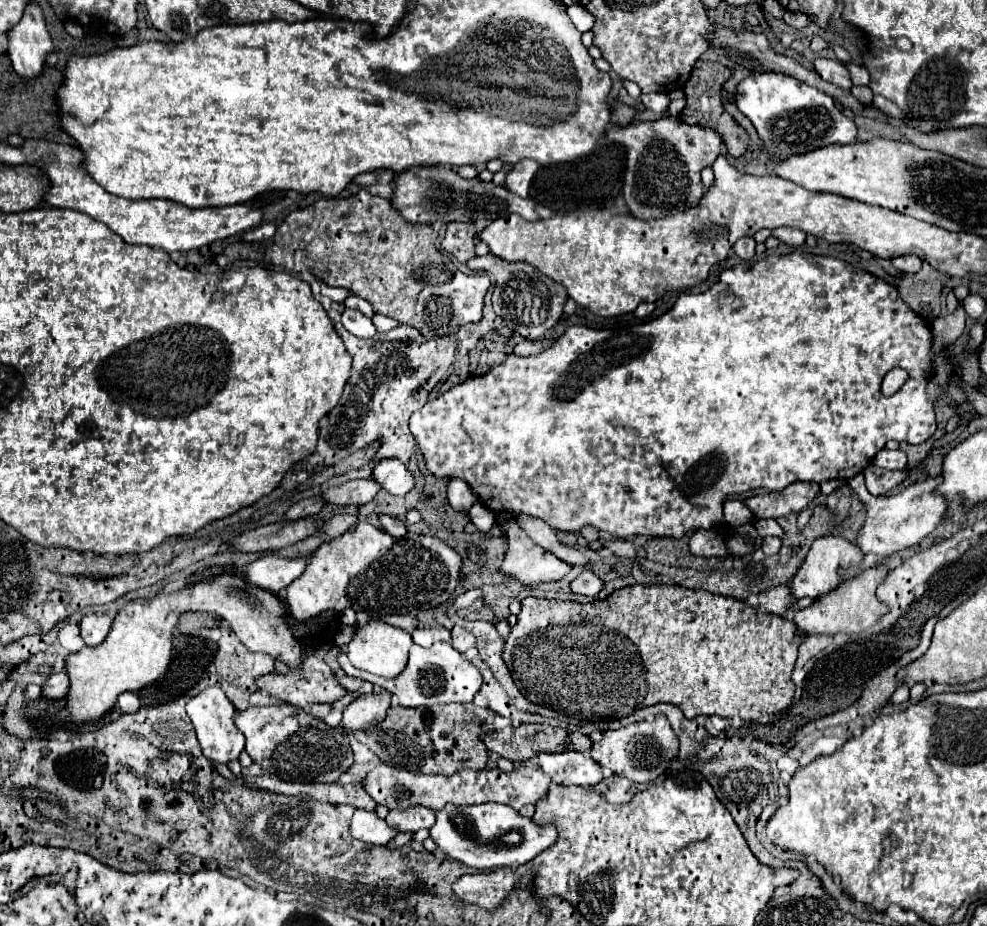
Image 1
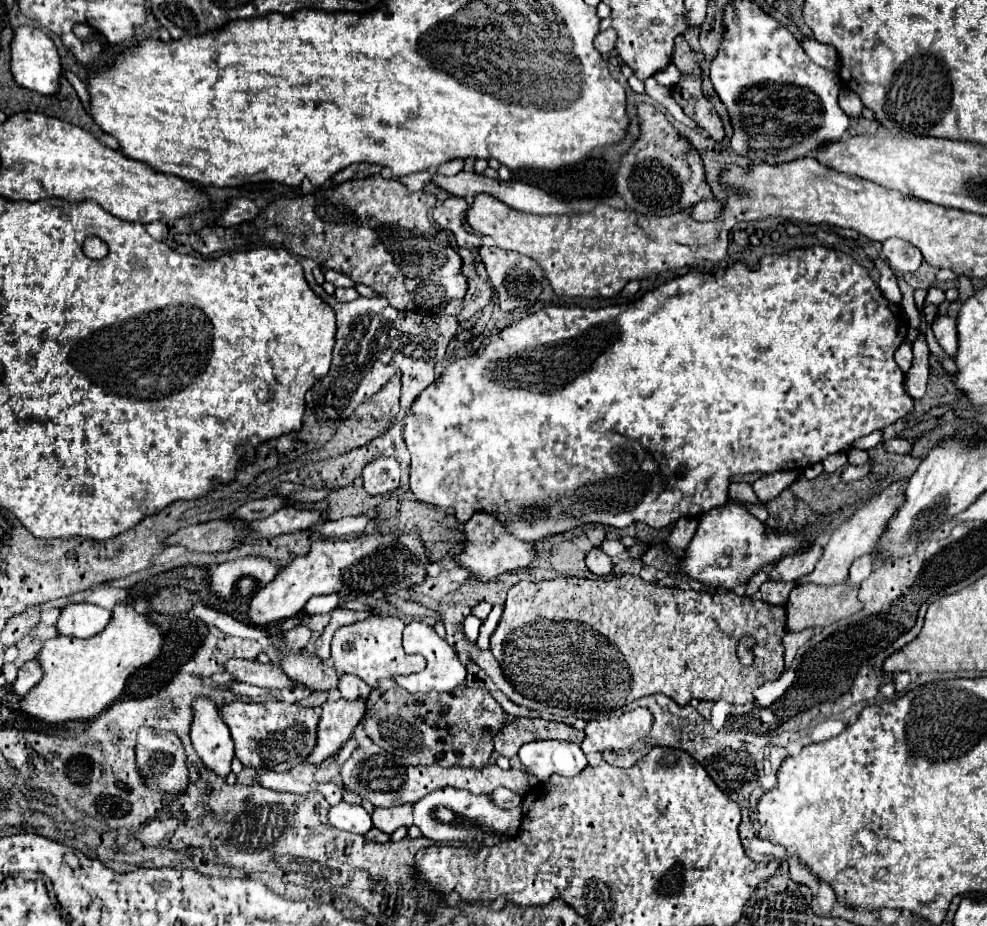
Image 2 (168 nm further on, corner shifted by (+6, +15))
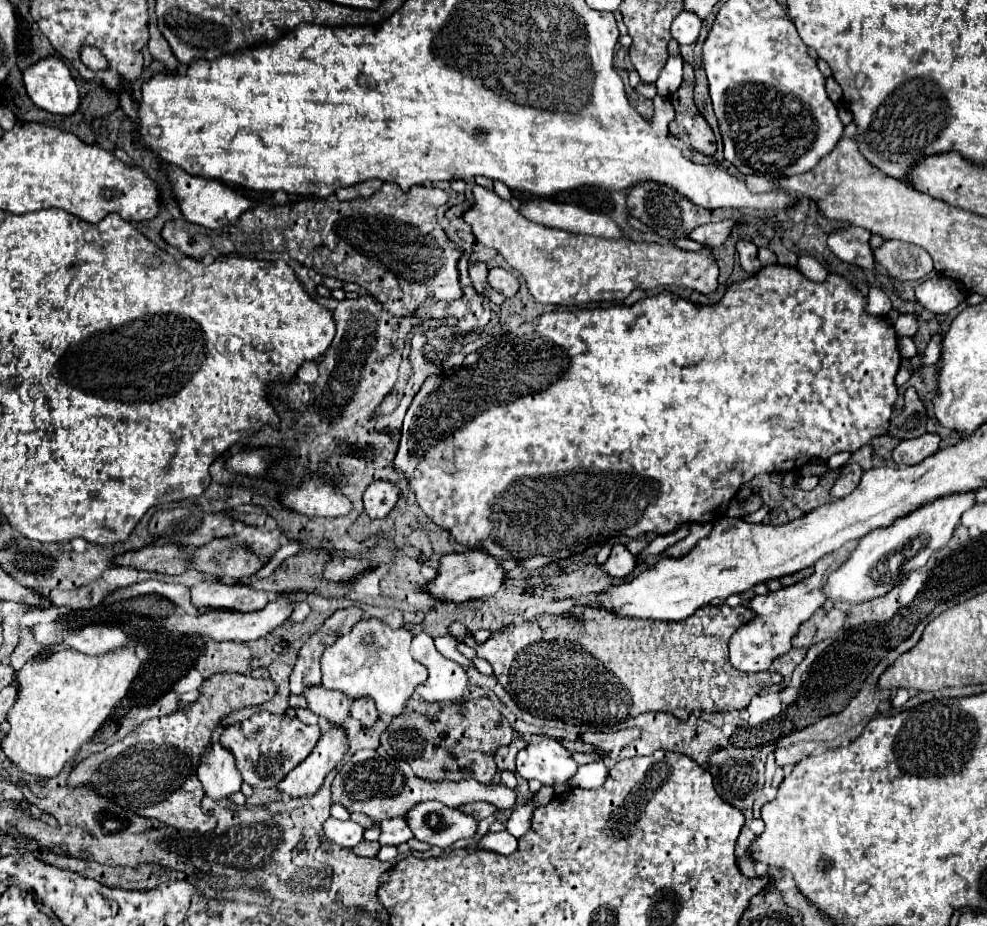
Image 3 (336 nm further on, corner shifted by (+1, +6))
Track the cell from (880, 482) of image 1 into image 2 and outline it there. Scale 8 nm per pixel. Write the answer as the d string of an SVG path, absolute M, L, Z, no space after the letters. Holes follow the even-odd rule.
M866 462L862 466L848 466L844 472L842 472L842 480L844 482L852 482L852 480L860 480L864 476L868 476L872 470L872 462Z

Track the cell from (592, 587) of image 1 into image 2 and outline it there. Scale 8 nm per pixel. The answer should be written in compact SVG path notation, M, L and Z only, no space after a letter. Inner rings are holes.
M592 548L592 550L586 554L584 562L586 562L588 570L590 570L592 574L596 574L596 576L608 576L608 574L612 572L612 562L610 562L610 558L608 558L604 552L600 552L598 548Z

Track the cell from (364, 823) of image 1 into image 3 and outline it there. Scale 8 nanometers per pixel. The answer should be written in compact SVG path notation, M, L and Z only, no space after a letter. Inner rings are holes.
M329 817L323 825L323 833L327 835L327 839L343 847L355 847L359 841L363 841L363 831L365 829L361 829L361 825L353 823L351 819L339 821L335 817Z

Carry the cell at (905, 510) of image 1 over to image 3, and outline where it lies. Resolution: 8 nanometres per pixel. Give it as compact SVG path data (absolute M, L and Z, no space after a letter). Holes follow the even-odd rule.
M825 555L815 563L815 571L811 573L811 577L803 579L801 583L789 585L781 591L755 595L747 605L755 613L755 617L751 621L747 621L745 625L741 625L729 639L731 665L739 671L757 673L757 671L767 671L777 657L785 655L791 649L791 639L795 637L799 625L805 619L809 619L825 603L827 597L821 593L821 587L827 581L827 575L831 571L835 571L845 561L845 557L847 555L843 555L843 557Z

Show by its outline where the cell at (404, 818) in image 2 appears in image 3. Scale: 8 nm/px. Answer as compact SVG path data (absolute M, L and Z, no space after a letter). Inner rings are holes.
M403 817L385 819L379 823L379 827L381 827L381 837L379 837L381 845L401 845L413 837Z

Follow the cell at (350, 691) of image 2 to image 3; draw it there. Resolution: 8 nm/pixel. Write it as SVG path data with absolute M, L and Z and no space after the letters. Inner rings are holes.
M361 697L361 699L353 701L351 717L357 719L361 723L361 727L373 727L373 723L377 723L377 719L379 719L379 713L369 697Z

